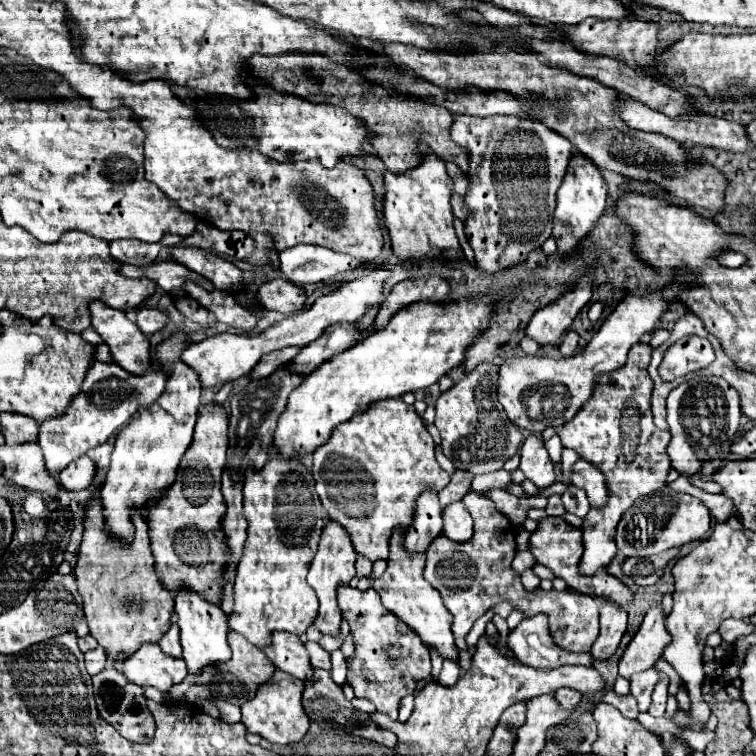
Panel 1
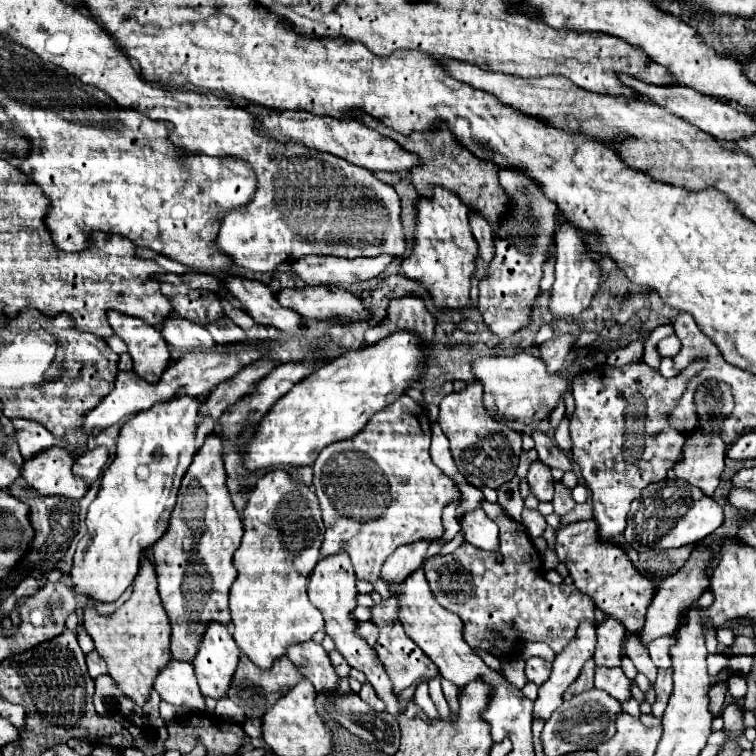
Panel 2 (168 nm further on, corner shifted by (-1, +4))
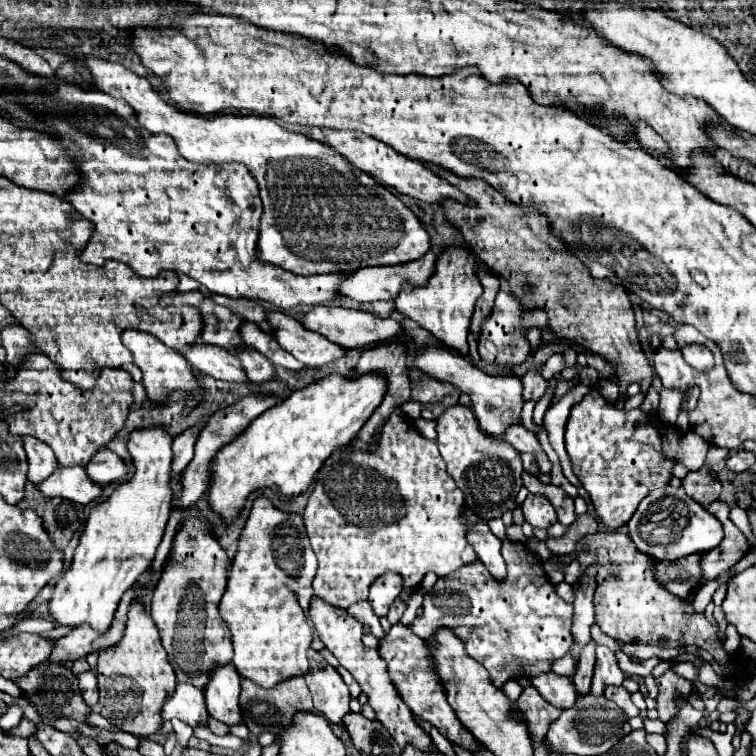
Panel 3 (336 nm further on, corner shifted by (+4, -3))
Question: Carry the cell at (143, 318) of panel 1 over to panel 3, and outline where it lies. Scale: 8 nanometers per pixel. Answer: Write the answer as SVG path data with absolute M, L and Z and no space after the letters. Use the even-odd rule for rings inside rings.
M189 344L181 350L183 358L197 370L221 378L221 380L233 380L233 382L247 382L245 372L225 348L215 348L211 344Z

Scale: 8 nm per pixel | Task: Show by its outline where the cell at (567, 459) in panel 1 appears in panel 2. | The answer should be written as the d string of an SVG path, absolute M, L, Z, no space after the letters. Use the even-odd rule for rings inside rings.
M564 415L564 419L560 422L560 425L556 427L556 443L562 451L570 451L572 449L572 441L570 441L569 432L569 419Z

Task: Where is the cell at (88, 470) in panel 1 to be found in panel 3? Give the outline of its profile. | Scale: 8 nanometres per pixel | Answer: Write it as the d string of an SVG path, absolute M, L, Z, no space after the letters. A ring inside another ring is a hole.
M101 448L101 450L91 458L91 464L87 464L85 472L87 472L87 476L89 476L91 480L95 480L95 484L103 486L103 484L107 484L107 482L111 482L111 480L123 478L127 470L125 470L123 460L121 460L117 454L113 454L113 452L107 450L107 448Z

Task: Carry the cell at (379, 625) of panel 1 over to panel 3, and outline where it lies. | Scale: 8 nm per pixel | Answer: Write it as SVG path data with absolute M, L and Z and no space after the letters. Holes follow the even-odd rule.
M397 622L389 628L389 632L383 636L383 640L379 642L379 656L387 662L387 672L391 682L395 684L399 696L403 698L403 702L411 708L413 716L419 720L427 720L431 722L445 738L449 738L451 742L463 746L465 750L475 750L479 746L479 742L471 736L471 732L467 732L459 718L455 716L453 708L447 704L445 698L445 690L441 686L441 682L437 680L433 668L431 668L431 660L429 658L429 648L423 644L423 640L419 636L415 636L411 632L409 626Z

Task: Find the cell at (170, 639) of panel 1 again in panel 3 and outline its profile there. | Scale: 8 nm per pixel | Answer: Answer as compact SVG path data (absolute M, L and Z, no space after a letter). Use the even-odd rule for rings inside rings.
M197 516L185 518L173 538L171 554L155 586L149 610L177 674L177 682L187 682L203 690L211 668L227 664L233 658L231 632L219 614L219 600L225 592L227 574L227 552L219 544L209 522Z

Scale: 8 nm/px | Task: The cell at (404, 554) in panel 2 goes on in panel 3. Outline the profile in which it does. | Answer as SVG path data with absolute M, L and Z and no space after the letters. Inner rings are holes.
M385 572L383 576L379 576L379 580L375 580L369 592L369 604L373 606L375 614L385 616L393 600L401 594L401 590L403 590L403 580L399 580L395 572Z

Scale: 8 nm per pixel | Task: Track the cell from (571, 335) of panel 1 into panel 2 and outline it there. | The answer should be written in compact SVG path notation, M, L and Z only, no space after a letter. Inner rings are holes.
M562 333L556 335L552 341L546 341L540 345L540 359L544 361L548 373L556 373L562 369L562 365L568 361L572 353L572 341L576 335L572 333Z

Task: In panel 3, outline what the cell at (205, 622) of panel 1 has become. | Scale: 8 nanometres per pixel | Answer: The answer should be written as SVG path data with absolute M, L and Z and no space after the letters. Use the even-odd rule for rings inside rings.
M225 664L211 670L211 678L203 690L209 714L229 726L241 722L239 684L241 684L241 676L235 670L235 666Z

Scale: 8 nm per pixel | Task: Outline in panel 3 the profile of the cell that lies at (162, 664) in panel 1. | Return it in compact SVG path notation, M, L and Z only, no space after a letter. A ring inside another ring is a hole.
M177 684L177 690L167 696L163 704L163 722L179 718L189 726L207 724L207 708L203 704L203 690L191 688L191 684Z

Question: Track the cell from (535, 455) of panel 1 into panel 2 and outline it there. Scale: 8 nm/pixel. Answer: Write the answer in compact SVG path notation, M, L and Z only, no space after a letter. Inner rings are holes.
M536 461L530 465L528 471L528 485L530 485L530 493L538 499L538 501L552 501L554 497L554 479L550 475L550 467L546 467L544 463Z

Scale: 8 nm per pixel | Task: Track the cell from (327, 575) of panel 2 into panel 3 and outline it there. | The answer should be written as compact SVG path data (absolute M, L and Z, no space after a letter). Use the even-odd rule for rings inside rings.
M313 596L311 598L311 606L307 610L307 616L309 620L313 622L315 626L315 632L317 636L321 638L321 642L335 654L335 658L339 660L339 664L343 668L347 668L353 678L359 682L361 686L361 692L367 694L369 698L369 706L377 712L377 720L391 732L391 736L395 738L395 742L403 748L405 744L413 744L415 748L419 750L427 750L433 746L429 734L425 734L411 710L403 704L403 700L399 698L399 694L395 692L395 688L391 686L391 680L387 676L387 664L379 658L377 650L371 650L371 648L365 648L363 642L361 642L361 636L363 636L363 624L357 622L345 608L337 608L337 606L331 606L329 602L325 602L323 598L319 596Z

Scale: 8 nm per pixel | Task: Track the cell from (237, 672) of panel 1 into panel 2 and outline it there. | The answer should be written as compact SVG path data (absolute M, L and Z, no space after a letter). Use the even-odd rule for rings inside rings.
M240 657L240 665L236 669L236 677L232 681L232 689L228 691L228 697L244 709L248 719L260 719L272 709L272 705L280 697L284 697L284 693L288 693L288 689L298 685L300 679L302 679L302 673L292 665L292 661L288 657L282 657L280 661L276 661L274 667L268 671L262 671L260 667L252 665L252 661L248 661L248 657Z

